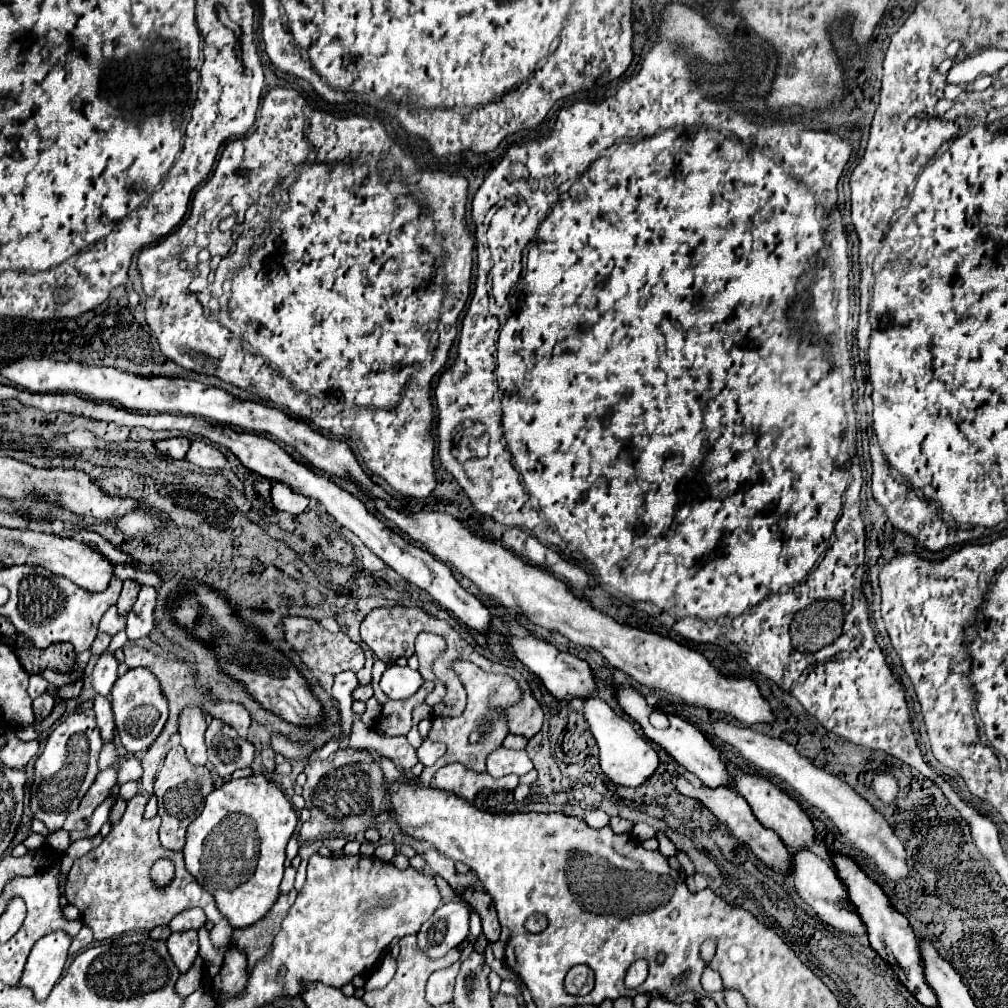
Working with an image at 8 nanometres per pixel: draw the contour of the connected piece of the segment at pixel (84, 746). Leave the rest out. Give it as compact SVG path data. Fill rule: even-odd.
M84 712L70 714L48 738L44 752L34 764L34 784L30 792L30 808L34 818L42 820L50 830L60 830L66 816L74 812L98 774L98 754L102 738L94 716Z

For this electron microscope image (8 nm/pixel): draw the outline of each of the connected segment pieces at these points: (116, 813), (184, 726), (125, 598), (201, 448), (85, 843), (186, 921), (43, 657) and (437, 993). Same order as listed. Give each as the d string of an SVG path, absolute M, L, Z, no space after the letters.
M118 796L118 798L116 798L116 802L114 802L114 806L112 806L112 810L110 810L110 824L120 822L120 818L122 818L122 814L124 814L124 810L126 810L126 800Z
M186 708L180 716L180 738L182 746L186 750L186 758L194 766L206 764L206 744L204 744L204 732L206 722L204 714L198 708Z
M124 580L124 588L122 588L122 594L120 594L118 604L116 604L120 616L124 616L126 612L132 610L132 606L134 606L134 602L136 602L136 598L138 598L138 590L140 590L140 584L138 584L138 582L134 582L134 580Z
M194 440L184 460L204 470L222 470L226 466L224 454L204 440Z
M94 836L94 838L84 838L84 840L78 840L78 842L72 842L69 848L65 852L65 856L62 859L60 874L58 874L58 884L60 885L64 879L64 876L69 872L72 862L76 862L80 856L84 856L86 852L90 852L92 848L100 846L102 842L102 836Z
M192 908L192 910L184 910L180 914L176 914L170 922L170 930L172 932L184 932L184 930L200 930L206 924L206 914L204 910Z
M52 644L46 650L38 648L16 648L14 650L20 666L28 674L38 674L42 670L56 670L56 672L70 672L74 666L74 648L68 644Z
M460 962L452 964L446 970L438 970L430 976L428 984L426 984L426 1000L432 1006L440 1006L440 1004L448 1004L452 1002L452 992L454 992L454 980L458 976L460 970Z

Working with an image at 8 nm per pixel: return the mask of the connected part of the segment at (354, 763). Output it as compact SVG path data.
M340 748L326 760L310 760L304 772L308 780L302 796L310 810L310 818L300 828L300 840L314 840L326 834L352 836L364 832L374 818L390 806L384 790L384 774L366 750L358 752L354 748Z

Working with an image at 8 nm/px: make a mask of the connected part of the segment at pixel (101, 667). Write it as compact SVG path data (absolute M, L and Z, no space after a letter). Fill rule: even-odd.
M102 654L94 666L94 672L92 672L92 688L102 694L102 696L108 696L114 682L118 678L118 662L112 654Z

